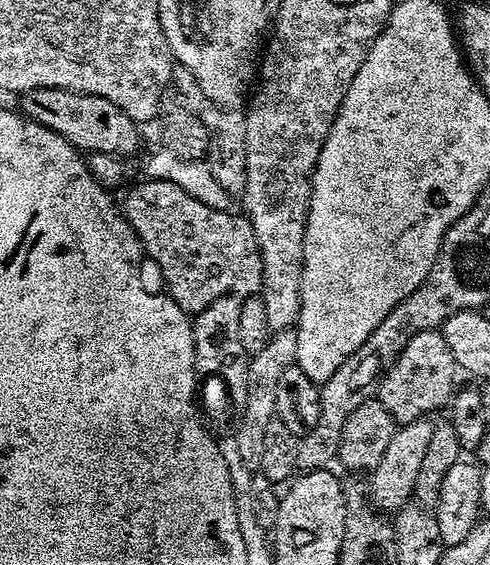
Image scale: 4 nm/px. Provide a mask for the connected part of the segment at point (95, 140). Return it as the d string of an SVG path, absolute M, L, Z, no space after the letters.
M37 88L21 93L20 111L29 120L60 134L71 150L83 148L109 149L118 146L126 136L127 117L120 115L116 106L96 94L75 88Z

